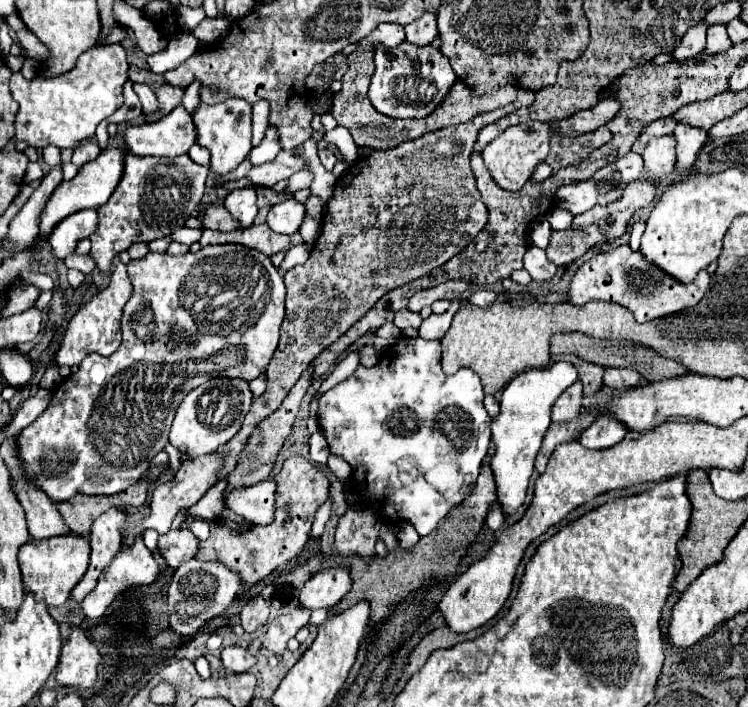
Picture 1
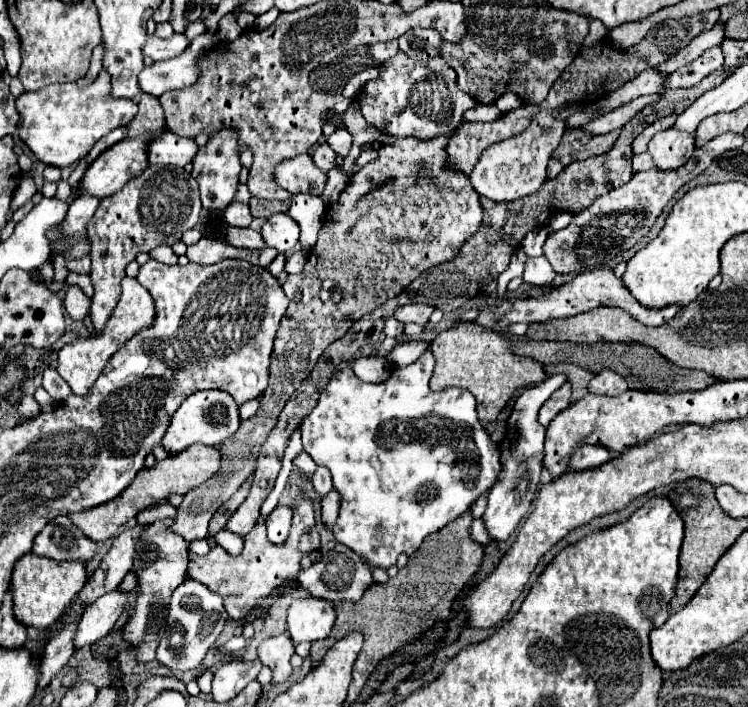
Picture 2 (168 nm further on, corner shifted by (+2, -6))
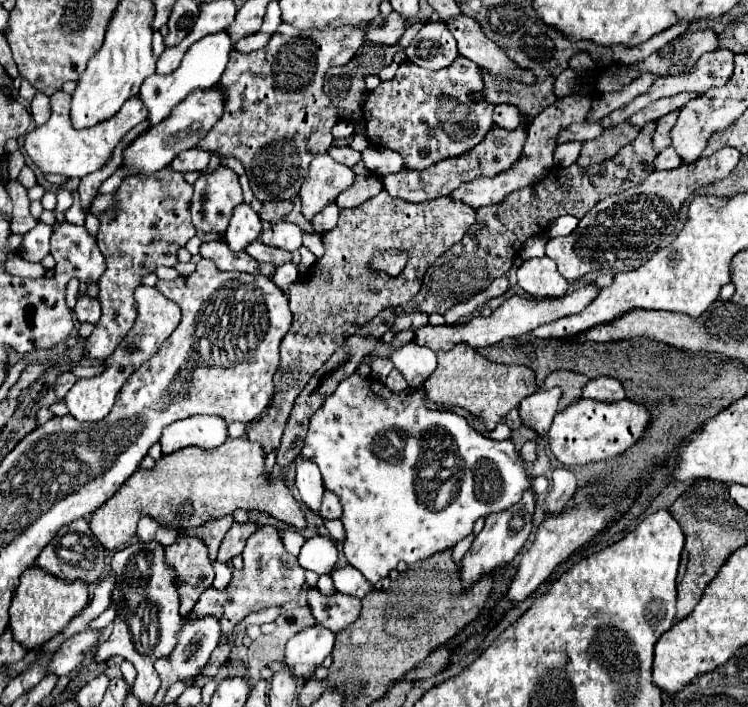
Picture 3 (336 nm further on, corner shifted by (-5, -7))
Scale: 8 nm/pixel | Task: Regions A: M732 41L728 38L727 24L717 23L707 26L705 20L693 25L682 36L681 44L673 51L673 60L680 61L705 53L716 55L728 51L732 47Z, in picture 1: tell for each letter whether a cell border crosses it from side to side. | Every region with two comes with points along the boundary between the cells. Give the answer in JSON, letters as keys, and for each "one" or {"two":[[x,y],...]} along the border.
{"A":{"two":[[707,26],[706,39],[703,52]]}}

